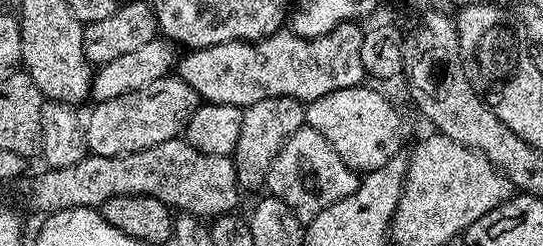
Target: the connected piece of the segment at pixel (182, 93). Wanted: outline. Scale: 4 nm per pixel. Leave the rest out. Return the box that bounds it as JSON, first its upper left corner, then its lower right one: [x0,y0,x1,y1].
[84,75,199,156]

